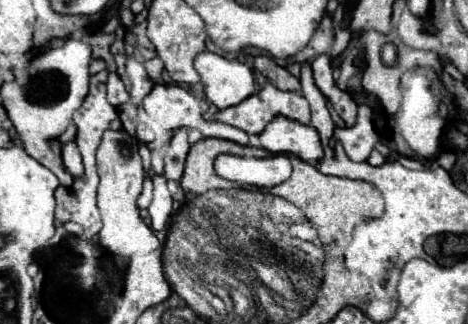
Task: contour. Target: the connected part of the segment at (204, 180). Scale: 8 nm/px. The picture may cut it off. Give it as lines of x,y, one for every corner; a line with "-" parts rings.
203,138
195,142
189,150
185,174
181,178
181,188
191,194
205,194
215,188
227,188
227,180
221,180
213,170
213,160
219,154
228,153
238,156
263,158
272,154
263,148
241,146
231,140

